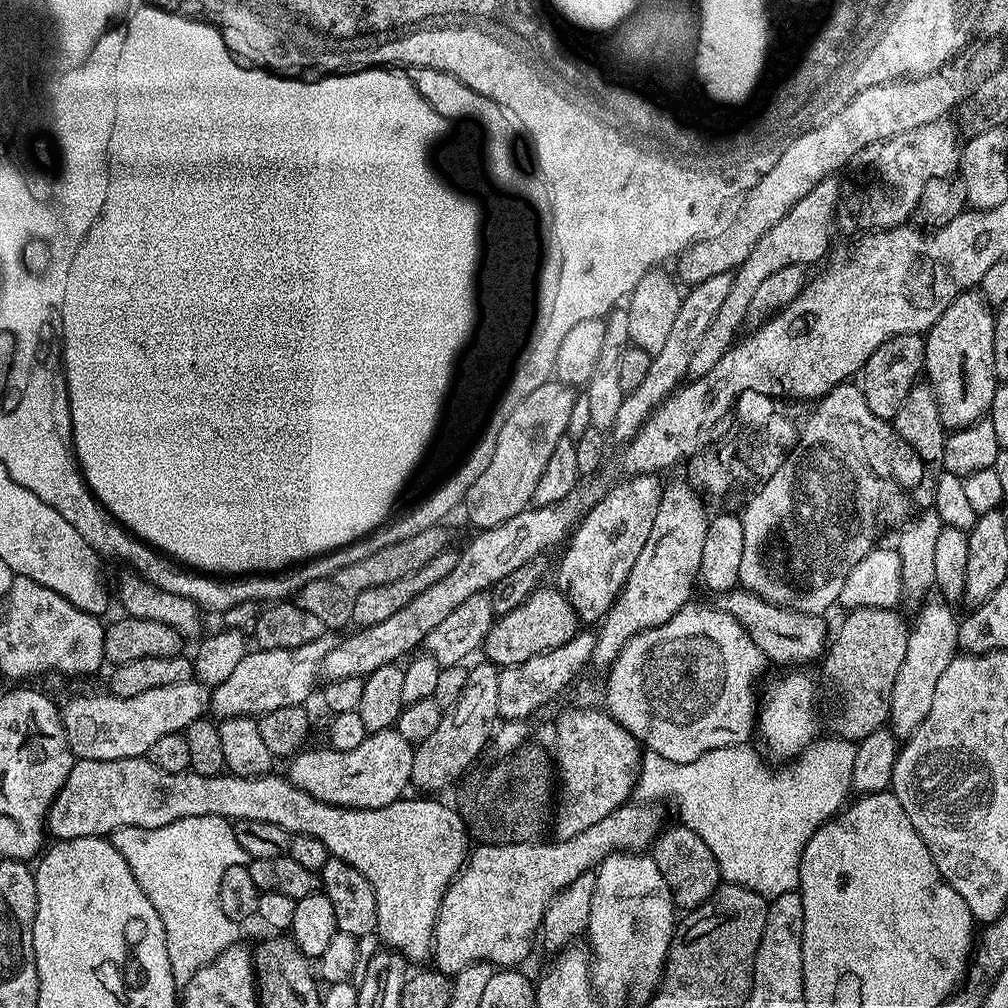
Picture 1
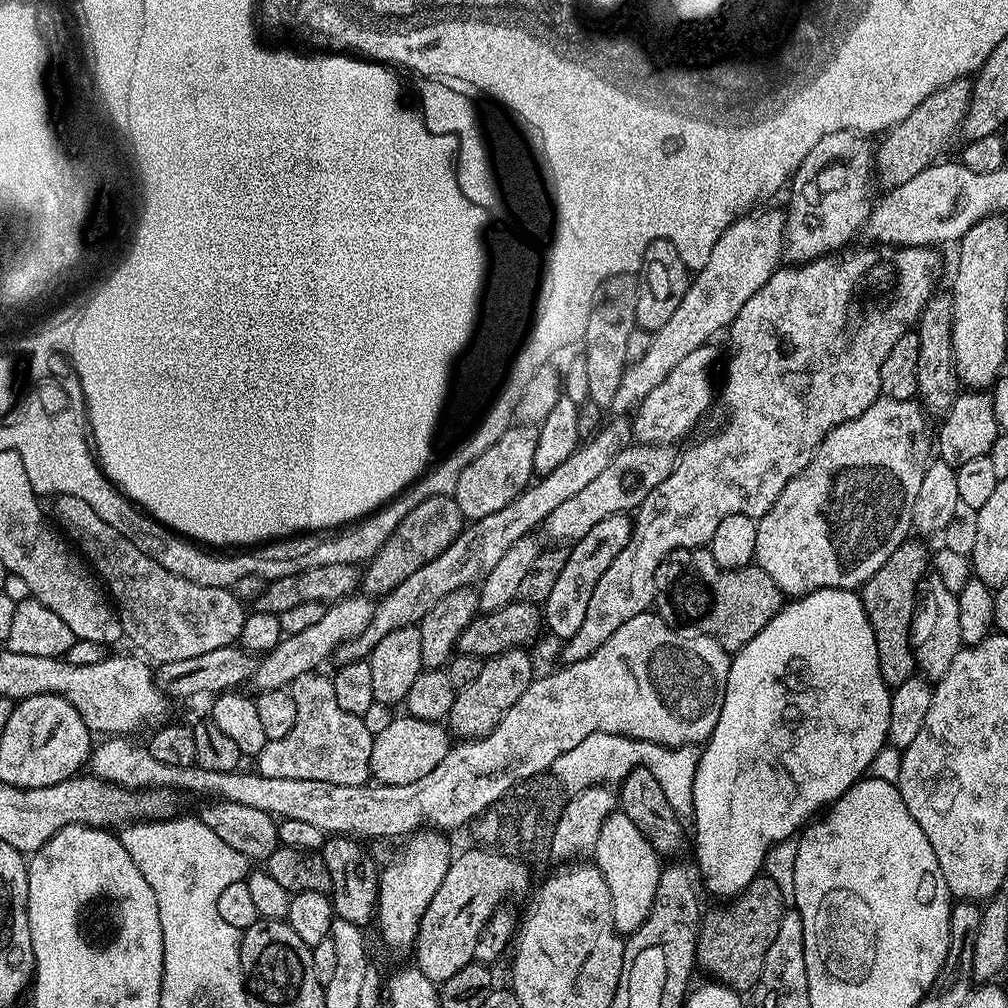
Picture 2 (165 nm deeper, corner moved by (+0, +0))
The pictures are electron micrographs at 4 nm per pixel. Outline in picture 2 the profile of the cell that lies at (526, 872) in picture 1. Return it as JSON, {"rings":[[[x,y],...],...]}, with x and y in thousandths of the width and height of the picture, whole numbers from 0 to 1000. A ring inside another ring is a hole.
{"rings":[[[480,839],[471,840],[457,849],[455,846],[449,852],[448,858],[442,863],[442,871],[438,871],[438,879],[435,879],[435,887],[427,891],[427,899],[423,899],[423,907],[419,907],[419,915],[415,919],[411,956],[419,962],[419,966],[423,966],[423,970],[431,974],[447,970],[448,967],[454,966],[454,962],[458,962],[458,958],[469,955],[470,938],[483,913],[501,896],[500,892],[503,889],[508,889],[511,885],[520,885],[524,881],[526,861],[519,853],[499,849],[496,845]]]}

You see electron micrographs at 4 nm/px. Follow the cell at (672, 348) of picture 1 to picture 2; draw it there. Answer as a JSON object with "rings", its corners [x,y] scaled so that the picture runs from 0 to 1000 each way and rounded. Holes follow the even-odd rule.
{"rings":[[[619,413],[608,415],[607,419],[598,420],[587,434],[580,436],[557,462],[552,462],[546,470],[525,481],[493,509],[467,517],[435,554],[423,558],[419,565],[411,565],[411,569],[407,569],[403,577],[391,581],[391,585],[387,585],[387,589],[372,600],[367,621],[363,621],[363,625],[351,634],[338,639],[331,648],[332,654],[335,653],[337,659],[362,654],[371,645],[371,641],[375,641],[375,637],[379,637],[379,633],[387,629],[387,625],[416,620],[417,615],[423,613],[423,609],[427,609],[427,605],[431,605],[431,600],[438,597],[442,589],[476,578],[486,565],[494,562],[494,557],[500,550],[516,536],[527,531],[527,527],[534,524],[555,499],[562,498],[566,491],[573,490],[582,479],[593,474],[624,439],[627,433],[626,418]]]}

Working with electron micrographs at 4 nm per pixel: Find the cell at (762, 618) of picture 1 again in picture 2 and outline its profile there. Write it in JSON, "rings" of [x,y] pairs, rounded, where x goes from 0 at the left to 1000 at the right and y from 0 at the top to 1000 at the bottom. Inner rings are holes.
{"rings":[[[701,543],[670,544],[661,555],[656,556],[651,566],[651,598],[650,606],[662,619],[687,623],[690,627],[708,633],[724,649],[733,647],[748,629],[756,625],[774,608],[780,598],[780,592],[775,587],[768,573],[760,569],[760,565],[743,562],[741,563],[714,563],[703,550]]]}

